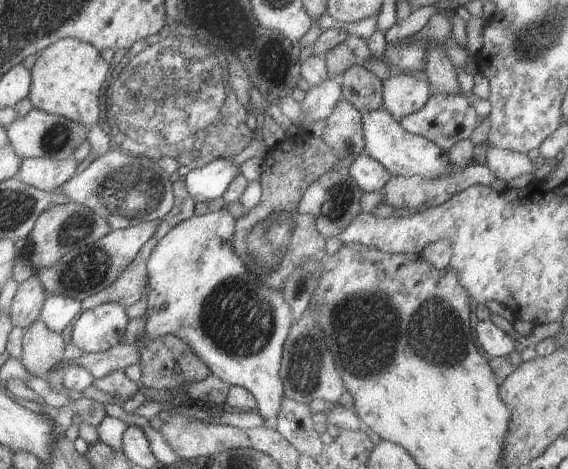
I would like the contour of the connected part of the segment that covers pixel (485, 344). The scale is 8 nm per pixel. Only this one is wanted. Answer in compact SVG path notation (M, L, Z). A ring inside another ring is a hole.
M491 320L479 321L473 332L476 344L493 358L507 355L515 350L513 338Z

